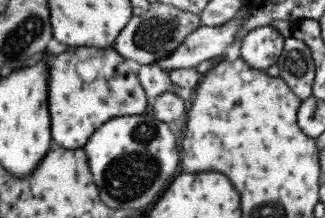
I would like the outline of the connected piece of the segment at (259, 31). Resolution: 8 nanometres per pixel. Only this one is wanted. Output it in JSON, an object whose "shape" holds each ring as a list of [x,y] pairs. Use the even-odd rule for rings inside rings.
{"shape":[[[271,25],[255,27],[242,36],[239,57],[247,66],[265,71],[281,54],[284,38]]]}

